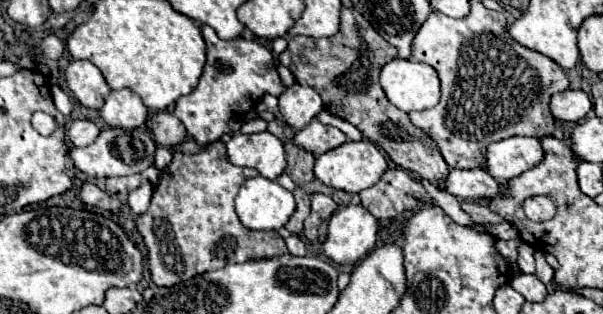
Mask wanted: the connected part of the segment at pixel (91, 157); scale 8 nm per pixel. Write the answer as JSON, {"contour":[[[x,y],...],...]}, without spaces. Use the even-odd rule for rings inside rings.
{"contour":[[[144,127],[132,129],[128,133],[124,129],[102,129],[100,137],[92,145],[84,149],[72,149],[70,159],[74,161],[74,167],[86,173],[88,177],[102,179],[102,177],[112,177],[112,175],[142,173],[144,169],[154,165],[156,149],[158,149],[156,141],[150,137],[150,133]]]}

